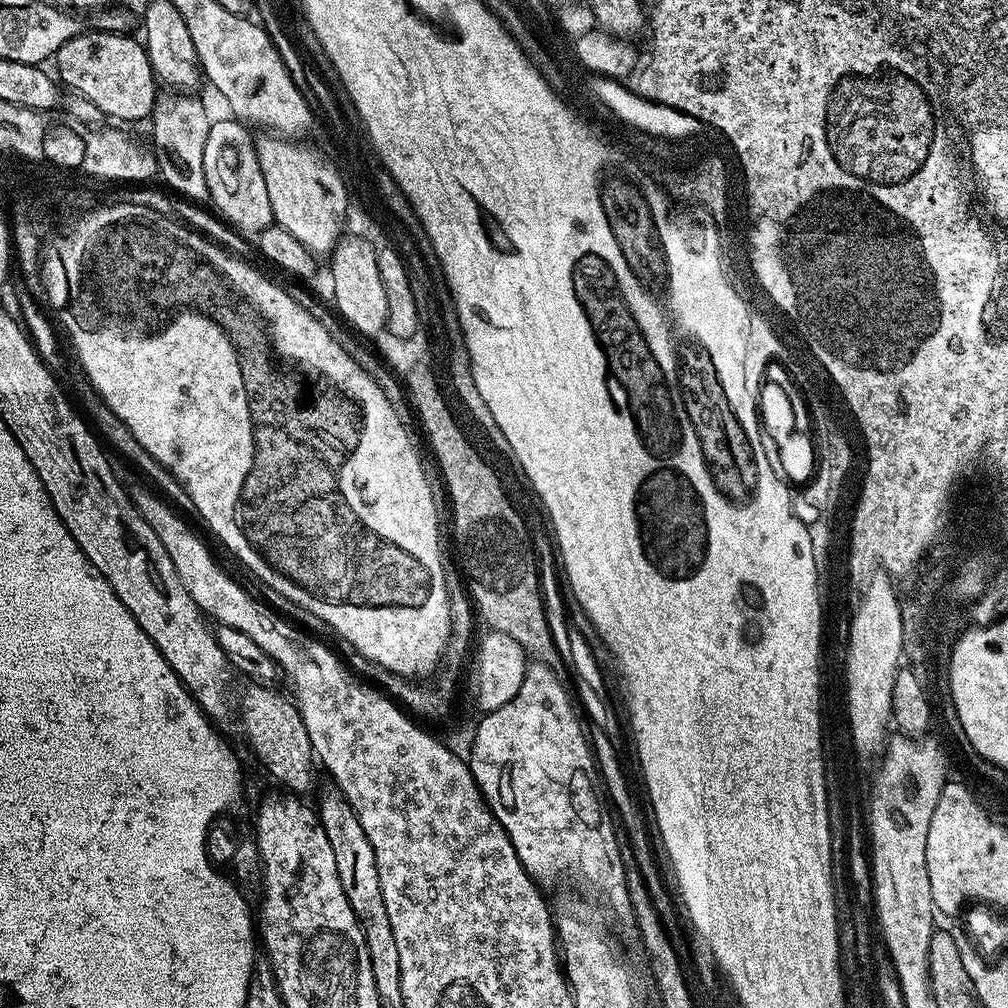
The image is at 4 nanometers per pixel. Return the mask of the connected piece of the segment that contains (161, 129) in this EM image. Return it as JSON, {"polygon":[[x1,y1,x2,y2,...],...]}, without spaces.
{"polygon":[[160,94,152,108,150,125,152,124,152,140,158,151,164,155,158,164,158,176,174,191,197,205,204,206,212,199,206,186,206,134,210,134,213,117,208,116,204,104,192,94]]}

